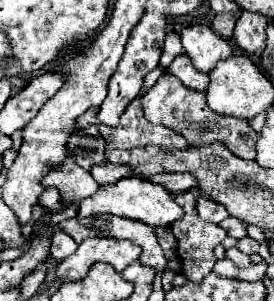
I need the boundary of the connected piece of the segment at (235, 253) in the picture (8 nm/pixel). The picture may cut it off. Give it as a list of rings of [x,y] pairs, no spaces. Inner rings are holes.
[[[232,248],[232,250],[226,250],[226,256],[236,264],[236,266],[240,266],[240,268],[246,268],[246,266],[250,266],[252,264],[252,260],[250,260],[250,256],[246,256],[246,254],[242,254],[238,248]]]

